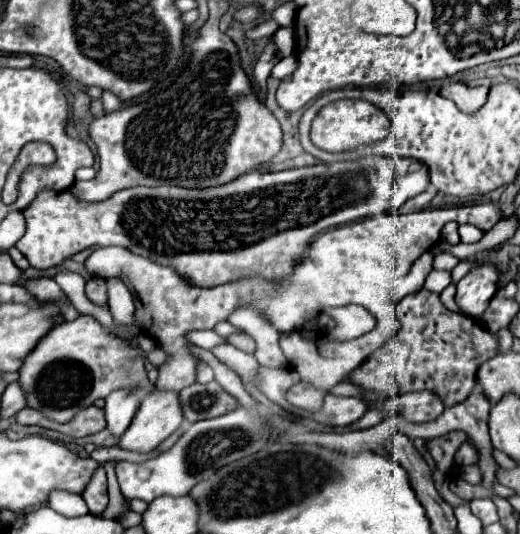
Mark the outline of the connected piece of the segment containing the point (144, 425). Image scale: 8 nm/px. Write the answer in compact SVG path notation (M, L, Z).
M150 392L128 430L120 436L120 448L132 452L152 452L162 440L166 440L180 424L182 410L176 392Z

